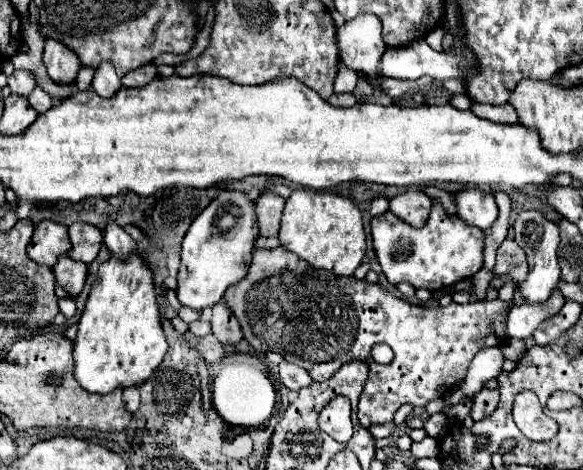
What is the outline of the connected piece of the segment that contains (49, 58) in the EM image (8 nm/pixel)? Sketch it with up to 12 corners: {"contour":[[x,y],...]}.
{"contour":[[45,38],[43,64],[59,84],[73,84],[81,68],[73,50]]}

